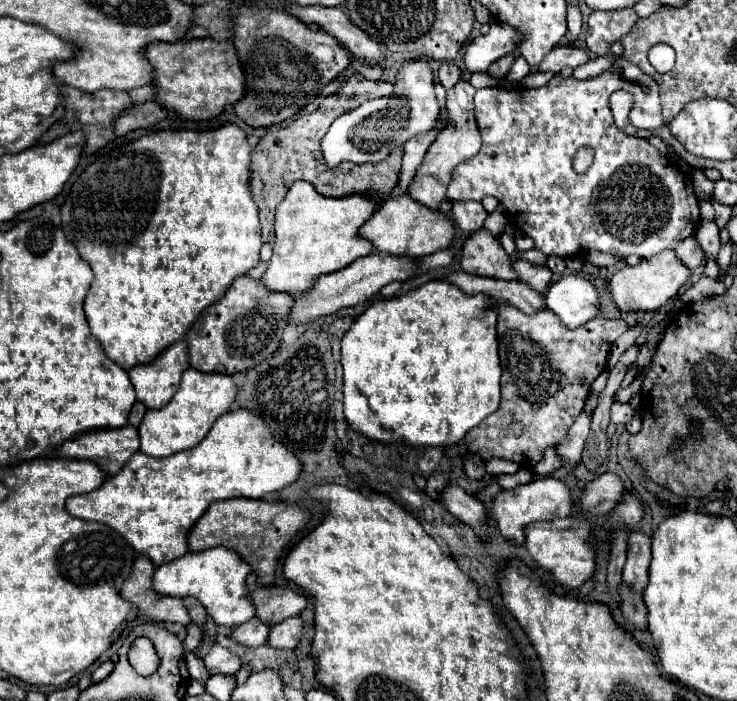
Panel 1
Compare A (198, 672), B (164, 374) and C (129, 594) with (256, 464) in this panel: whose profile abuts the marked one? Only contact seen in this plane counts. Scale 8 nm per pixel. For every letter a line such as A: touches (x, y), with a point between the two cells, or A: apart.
A: apart
B: apart
C: touches (149, 559)

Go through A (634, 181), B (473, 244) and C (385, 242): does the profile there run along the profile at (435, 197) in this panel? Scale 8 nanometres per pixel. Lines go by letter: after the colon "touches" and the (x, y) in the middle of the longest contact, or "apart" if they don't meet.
A: touches (474, 154)
B: apart
C: touches (421, 203)

